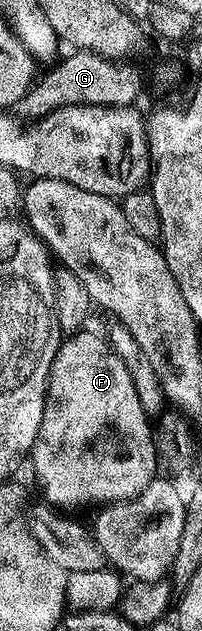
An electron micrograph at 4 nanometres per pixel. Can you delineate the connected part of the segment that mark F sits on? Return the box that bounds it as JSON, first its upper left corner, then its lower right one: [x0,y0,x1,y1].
[30,329,158,505]

